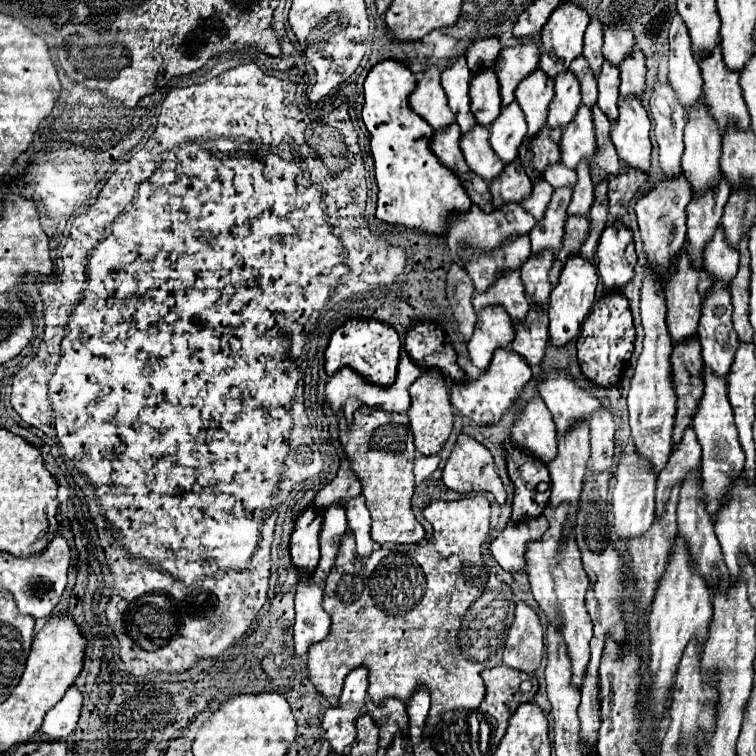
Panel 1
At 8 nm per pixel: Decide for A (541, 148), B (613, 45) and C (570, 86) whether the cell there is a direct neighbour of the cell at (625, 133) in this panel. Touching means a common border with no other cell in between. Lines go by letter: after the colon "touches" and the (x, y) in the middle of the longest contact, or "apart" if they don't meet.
A: apart
B: apart
C: apart

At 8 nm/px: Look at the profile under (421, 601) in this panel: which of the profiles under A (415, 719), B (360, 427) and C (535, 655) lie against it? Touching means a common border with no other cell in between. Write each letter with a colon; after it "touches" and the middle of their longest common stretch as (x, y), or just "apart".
A: touches (429, 697)
B: touches (404, 545)
C: touches (507, 632)

